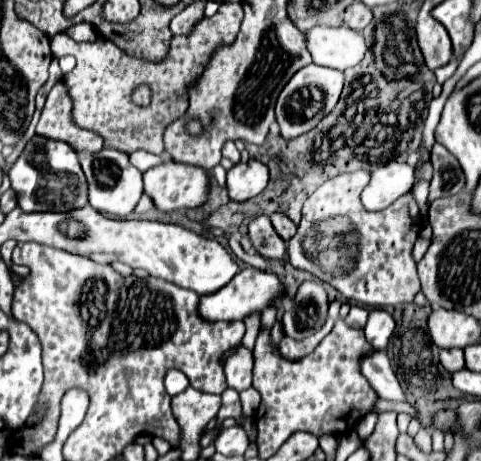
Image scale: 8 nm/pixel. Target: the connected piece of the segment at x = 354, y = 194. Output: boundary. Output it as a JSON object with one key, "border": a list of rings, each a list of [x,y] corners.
{"border":[[[367,170],[339,174],[325,184],[321,184],[303,206],[303,220],[297,234],[289,242],[289,260],[295,268],[311,272],[315,278],[335,286],[347,300],[371,308],[387,308],[397,304],[413,302],[415,294],[421,290],[417,276],[417,262],[413,260],[413,244],[421,230],[421,214],[411,192],[401,196],[393,206],[369,212],[361,204],[361,192],[369,182]]]}

